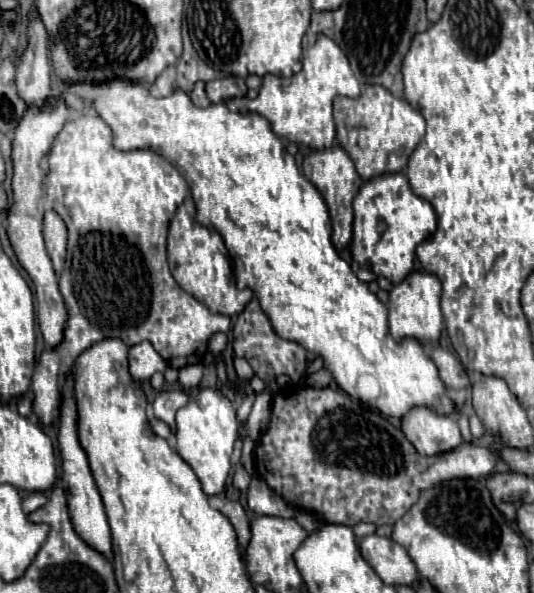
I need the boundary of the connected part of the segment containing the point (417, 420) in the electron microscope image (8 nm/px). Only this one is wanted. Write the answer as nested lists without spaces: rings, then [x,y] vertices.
[[[429,408],[409,410],[401,420],[401,426],[421,456],[437,456],[439,452],[453,450],[463,442],[457,420],[439,416]]]

